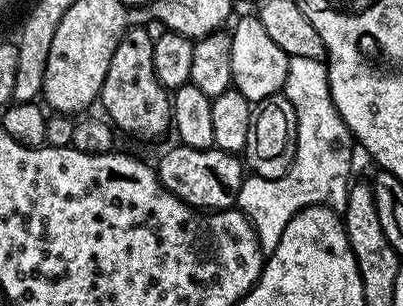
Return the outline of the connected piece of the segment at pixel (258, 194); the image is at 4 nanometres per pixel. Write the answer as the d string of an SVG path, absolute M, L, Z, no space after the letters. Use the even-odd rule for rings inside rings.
M289 57L287 80L282 93L296 112L296 152L291 168L281 177L267 178L254 174L246 175L241 182L236 207L244 212L256 229L262 253L270 254L281 243L283 230L290 221L305 207L325 206L337 213L344 213L351 185L351 162L355 140L347 128L330 96L328 67L320 59Z

